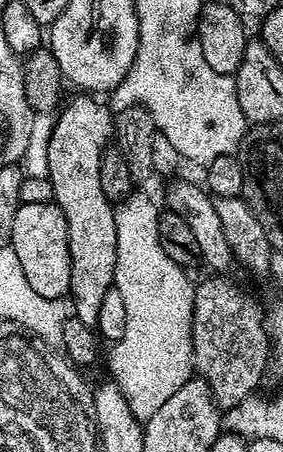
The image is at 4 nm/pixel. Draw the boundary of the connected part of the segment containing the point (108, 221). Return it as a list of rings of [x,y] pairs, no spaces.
[[[87,93],[76,94],[76,99],[71,99],[62,104],[61,110],[54,116],[55,128],[51,131],[51,136],[47,139],[47,171],[45,170],[46,178],[51,180],[53,185],[53,193],[55,194],[54,202],[61,209],[61,213],[65,213],[65,221],[67,222],[67,232],[69,233],[69,257],[71,258],[71,290],[70,298],[75,298],[74,318],[85,321],[85,325],[95,327],[99,322],[99,314],[101,313],[101,305],[105,301],[105,293],[113,290],[115,282],[115,266],[117,265],[117,221],[115,220],[115,207],[112,200],[108,198],[105,189],[101,185],[101,161],[103,160],[103,152],[107,150],[112,142],[115,133],[115,121],[113,111],[106,102],[98,103],[98,98],[92,97]]]

